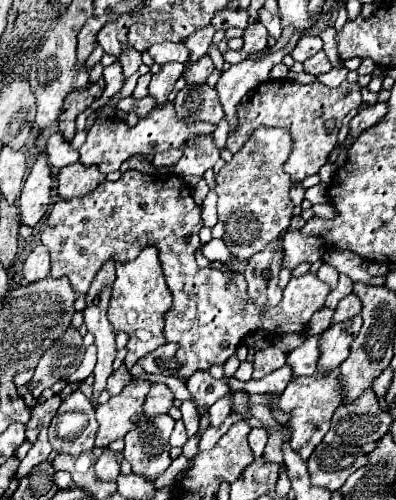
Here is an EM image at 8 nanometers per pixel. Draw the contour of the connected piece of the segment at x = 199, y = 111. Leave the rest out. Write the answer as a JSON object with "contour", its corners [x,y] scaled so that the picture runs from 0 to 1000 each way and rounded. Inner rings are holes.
{"contour":[[[470,168],[444,200],[439,200],[444,228],[460,232],[470,244],[530,244],[551,248],[566,232],[561,212],[551,208],[545,180],[525,168]]]}

